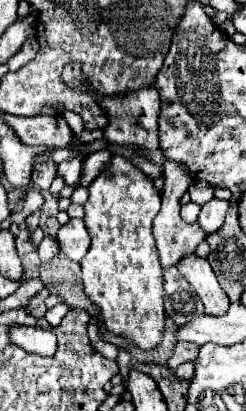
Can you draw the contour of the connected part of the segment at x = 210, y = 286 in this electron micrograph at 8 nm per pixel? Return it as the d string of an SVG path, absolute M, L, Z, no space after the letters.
M188 253L178 261L178 271L194 287L194 291L202 299L208 315L224 315L228 311L230 301L228 301L226 293L220 289L206 257Z

